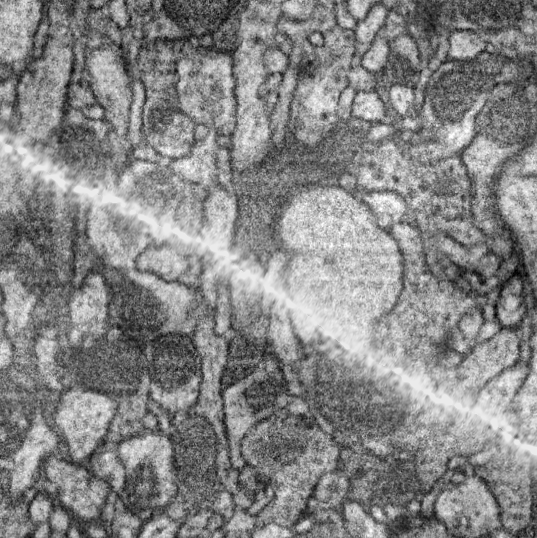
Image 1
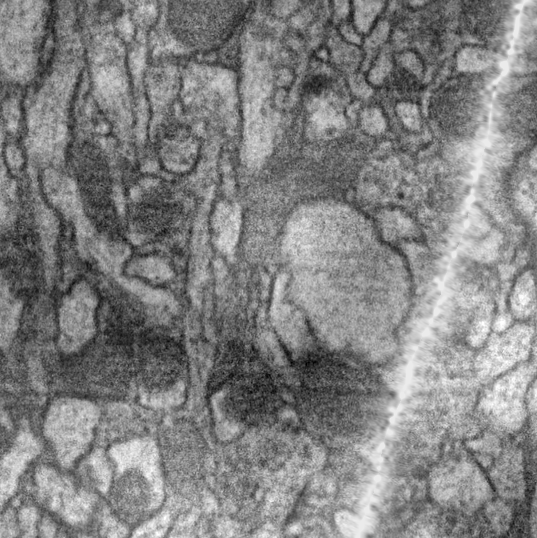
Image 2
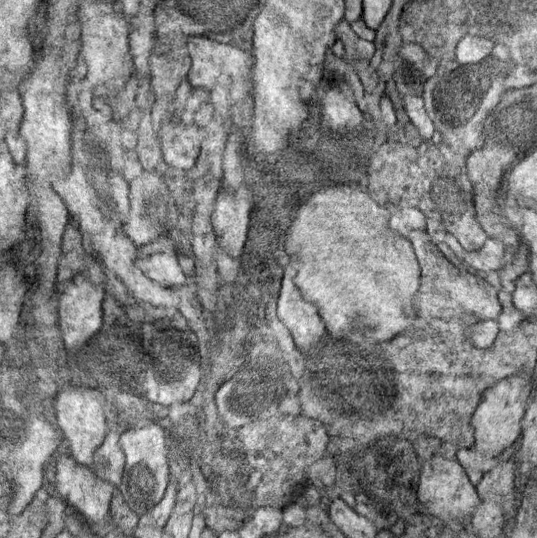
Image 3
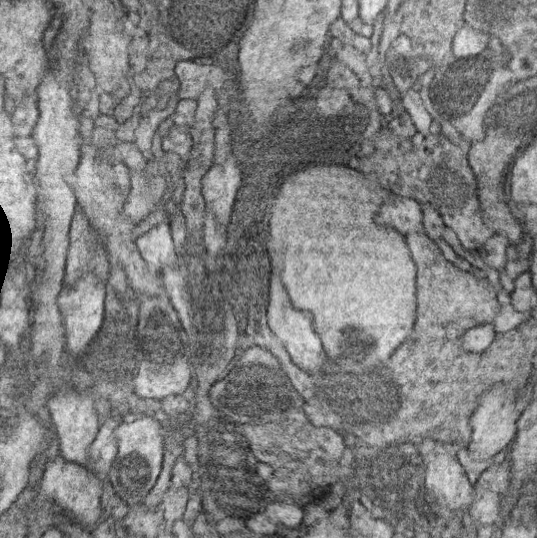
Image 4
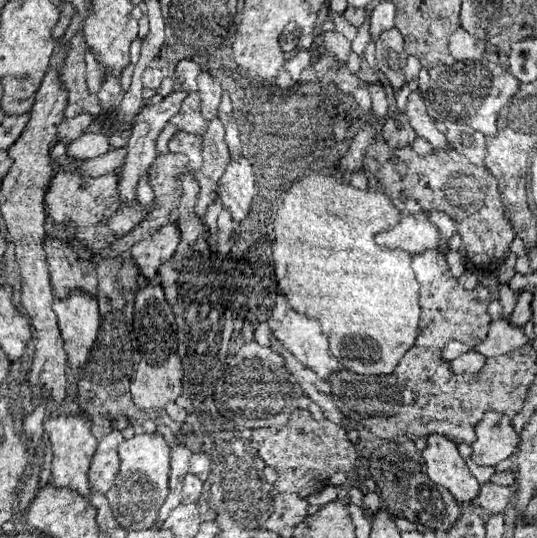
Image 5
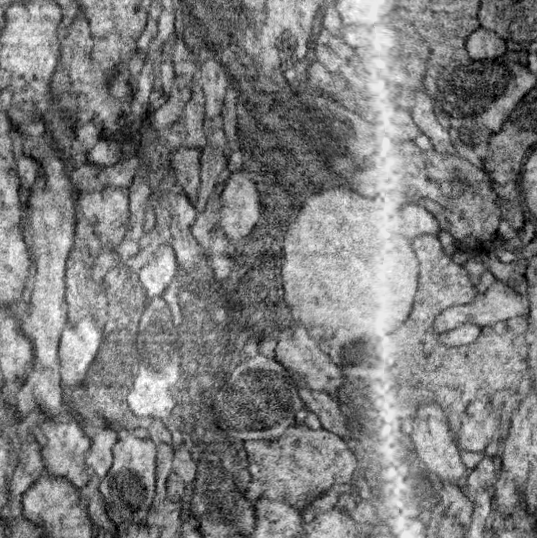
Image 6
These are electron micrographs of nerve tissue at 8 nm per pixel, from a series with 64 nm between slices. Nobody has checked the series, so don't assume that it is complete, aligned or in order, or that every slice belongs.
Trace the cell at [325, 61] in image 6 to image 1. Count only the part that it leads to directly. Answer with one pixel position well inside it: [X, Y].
[362, 82]

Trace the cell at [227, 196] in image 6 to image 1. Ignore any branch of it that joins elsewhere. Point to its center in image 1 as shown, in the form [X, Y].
[221, 209]

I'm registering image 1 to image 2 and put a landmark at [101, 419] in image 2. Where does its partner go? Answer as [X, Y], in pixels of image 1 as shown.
[114, 414]

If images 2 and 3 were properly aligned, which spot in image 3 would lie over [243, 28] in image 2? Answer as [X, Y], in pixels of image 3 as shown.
[259, 13]

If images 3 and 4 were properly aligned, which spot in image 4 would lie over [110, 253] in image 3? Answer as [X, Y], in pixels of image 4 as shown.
[113, 235]

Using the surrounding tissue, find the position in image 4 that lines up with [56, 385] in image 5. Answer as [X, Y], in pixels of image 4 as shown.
[54, 374]

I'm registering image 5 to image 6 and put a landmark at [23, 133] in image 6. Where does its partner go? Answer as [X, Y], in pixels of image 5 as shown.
[3, 130]

